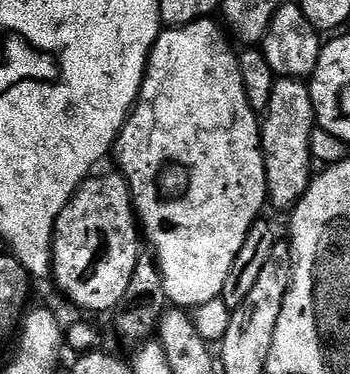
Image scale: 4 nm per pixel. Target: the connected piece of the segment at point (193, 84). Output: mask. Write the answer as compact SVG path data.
M213 17L199 18L197 22L190 22L186 26L166 28L159 33L158 39L150 49L146 78L142 82L142 90L138 94L137 103L130 117L127 118L116 143L117 169L130 186L130 195L134 201L134 212L138 216L141 233L158 260L167 299L178 308L193 308L200 304L208 304L208 300L221 298L224 280L228 280L228 272L232 269L232 260L236 260L236 252L240 252L244 244L244 236L248 236L252 224L259 221L261 214L258 213L261 212L262 205L265 207L268 202L260 118L248 104L248 96L244 96L244 84L238 67L239 55L230 51L231 39L224 33L223 27L221 25L218 27L214 21Z

